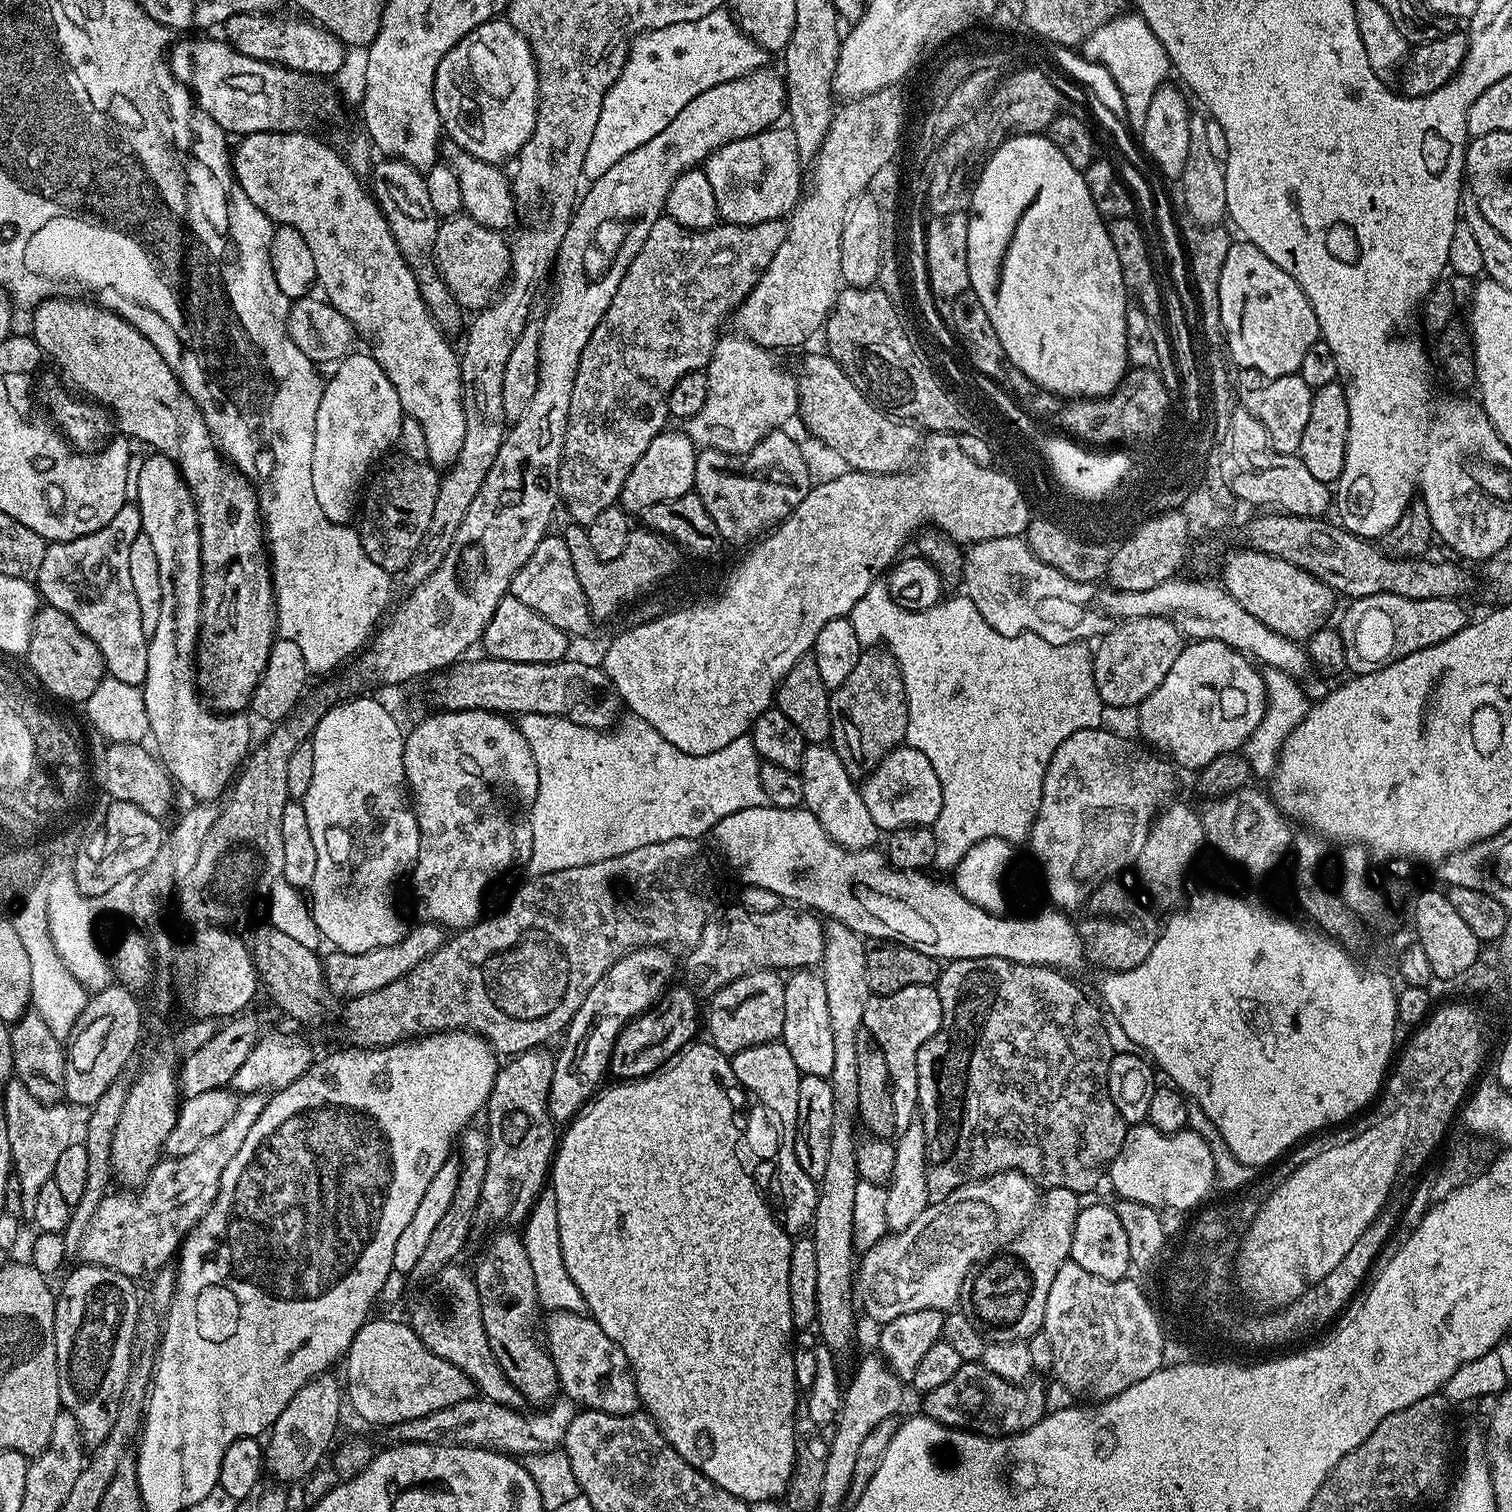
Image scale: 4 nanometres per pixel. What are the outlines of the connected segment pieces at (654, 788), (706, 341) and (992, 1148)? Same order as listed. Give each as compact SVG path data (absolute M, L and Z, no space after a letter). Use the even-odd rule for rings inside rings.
M526 714L518 724L520 733L528 740L528 745L538 768L538 794L530 805L532 811L532 828L530 824L530 844L532 840L532 872L553 872L566 870L574 866L582 866L590 862L605 860L618 854L626 854L630 850L638 850L638 846L646 846L650 842L664 842L664 832L680 832L680 816L672 816L672 808L664 808L664 800L656 800L656 792L664 792L664 768L680 768L680 755L683 751L678 746L670 746L650 722L631 714L625 715L611 730L597 730L578 726L561 716L544 714Z
M666 215L654 222L578 362L560 459L560 499L575 523L587 526L602 510L619 501L626 474L646 454L646 446L665 431L664 423L669 423L670 390L674 390L678 378L707 369L722 332L720 323L727 321L754 290L787 233L788 225L783 219L757 224L720 222L703 230L684 228Z
M966 958L965 960L954 960L943 965L938 983L935 985L937 994L940 995L942 1002L942 1022L939 1030L931 1036L922 1046L922 1050L918 1050L918 1119L925 1128L925 1158L926 1158L926 1190L928 1198L931 1202L942 1202L942 1198L946 1198L954 1190L958 1190L967 1184L973 1184L976 1180L987 1180L988 1177L998 1174L999 1172L1020 1172L1024 1176L1029 1176L1041 1189L1065 1188L1066 1190L1074 1190L1077 1194L1081 1192L1093 1191L1097 1186L1096 1183L1101 1179L1105 1179L1108 1167L1112 1165L1112 1160L1118 1154L1118 1150L1122 1150L1122 1142L1126 1138L1129 1125L1124 1123L1122 1114L1118 1114L1118 1106L1114 1106L1114 1102L1110 1102L1110 1090L1108 1089L1108 1071L1110 1070L1110 1062L1114 1055L1114 1047L1112 1048L1112 1036L1108 1033L1108 1028L1104 1025L1105 1013L1102 1011L1101 1005L1096 1004L1075 984L1072 980L1067 980L1063 971L1057 970L1051 966L1042 964L1015 964L1006 958Z

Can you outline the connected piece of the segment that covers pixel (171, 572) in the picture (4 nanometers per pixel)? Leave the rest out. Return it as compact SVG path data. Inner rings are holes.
M148 454L144 461L139 464L134 472L134 503L138 511L142 514L141 533L150 538L154 546L154 555L158 558L159 578L162 582L162 611L158 617L158 627L154 629L154 634L148 637L148 653L146 654L146 678L142 685L144 701L146 702L146 718L148 719L148 731L150 740L156 743L154 747L155 755L158 757L164 769L172 777L177 785L180 784L193 797L196 802L216 802L229 791L234 777L241 771L242 765L253 747L252 728L248 725L249 717L244 714L217 714L201 697L198 695L196 686L196 645L200 643L200 611L202 610L202 554L200 553L200 527L198 526L198 514L196 513L196 503L192 497L192 492L188 488L188 483L180 475L176 463L170 458L159 454Z

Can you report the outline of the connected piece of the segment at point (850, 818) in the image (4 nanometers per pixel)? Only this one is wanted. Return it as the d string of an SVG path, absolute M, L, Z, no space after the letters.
M827 743L808 744L802 754L802 762L798 773L802 782L804 795L803 807L818 818L822 830L838 846L857 852L863 848L871 848L882 836L880 829L870 818L870 810L866 810L866 802L862 798L857 781L846 774L846 766L842 758Z

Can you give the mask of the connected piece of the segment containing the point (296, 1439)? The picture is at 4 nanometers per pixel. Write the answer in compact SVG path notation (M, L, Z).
M326 1371L306 1382L306 1386L302 1386L302 1390L298 1390L298 1394L290 1398L286 1410L282 1410L282 1414L278 1414L278 1418L273 1422L263 1445L264 1467L269 1477L280 1482L289 1482L288 1480L302 1482L315 1468L325 1463L337 1439L340 1398L342 1402L341 1381L339 1384L332 1375L331 1371Z

